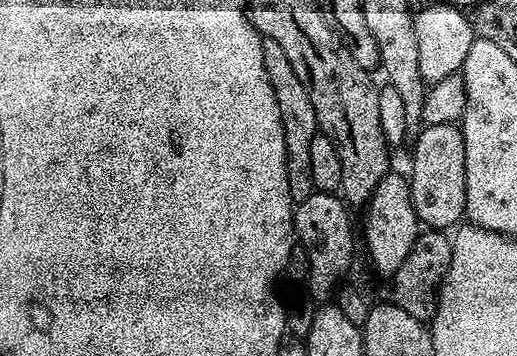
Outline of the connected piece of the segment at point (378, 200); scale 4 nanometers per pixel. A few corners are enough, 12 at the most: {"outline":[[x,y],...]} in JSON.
{"outline":[[382,177],[364,213],[378,274],[402,265],[422,230],[408,179]]}

